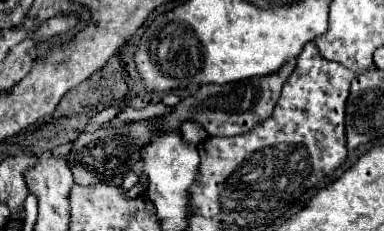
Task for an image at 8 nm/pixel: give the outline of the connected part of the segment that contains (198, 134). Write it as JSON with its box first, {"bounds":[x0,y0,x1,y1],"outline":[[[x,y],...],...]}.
{"bounds":[180,122,208,146],"outline":[[[184,122],[184,126],[180,126],[180,134],[182,134],[182,140],[186,144],[194,144],[194,146],[198,146],[202,140],[208,138],[204,128],[200,128],[200,126],[192,124],[192,122]]]}

